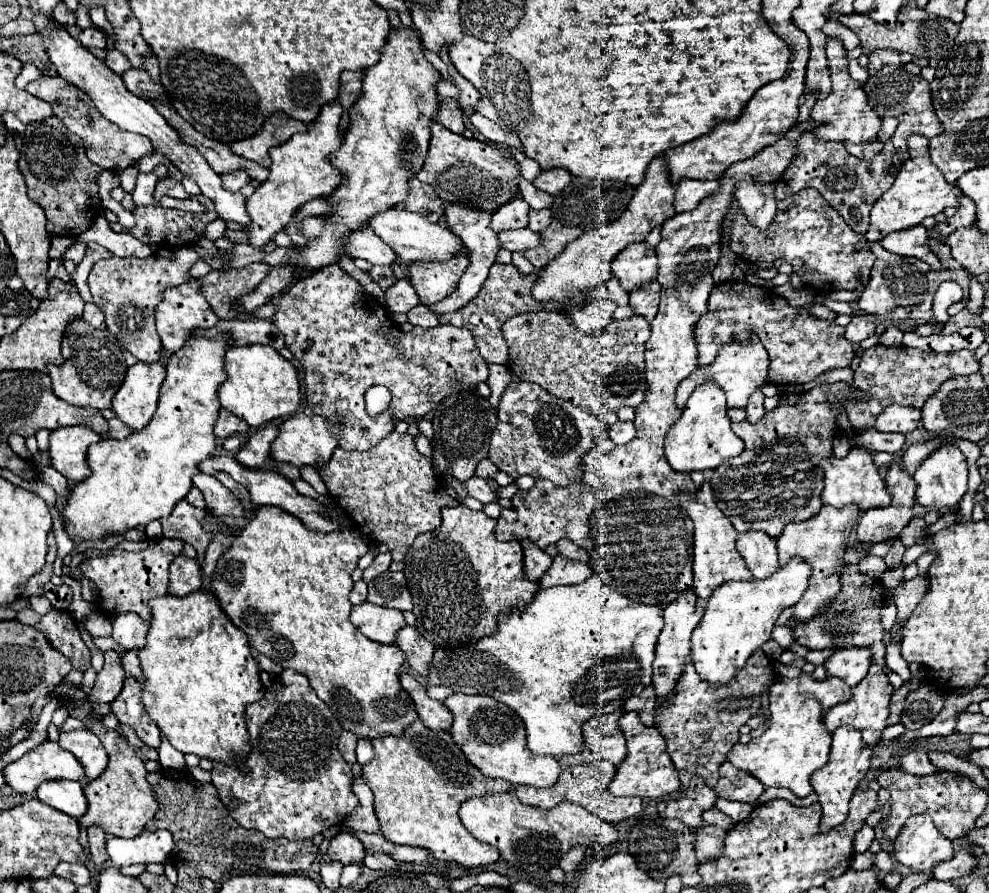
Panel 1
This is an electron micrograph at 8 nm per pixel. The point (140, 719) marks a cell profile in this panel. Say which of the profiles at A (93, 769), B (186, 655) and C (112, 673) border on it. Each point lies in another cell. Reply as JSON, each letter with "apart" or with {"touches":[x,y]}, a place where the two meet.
{"A":"apart","B":{"touches":[141,695]},"C":{"touches":[124,679]}}

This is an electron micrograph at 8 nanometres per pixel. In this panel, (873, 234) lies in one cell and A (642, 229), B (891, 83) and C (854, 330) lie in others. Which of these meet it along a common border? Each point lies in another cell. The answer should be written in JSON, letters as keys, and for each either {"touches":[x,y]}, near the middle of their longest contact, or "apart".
{"A":"apart","B":{"touches":[921,134]},"C":"apart"}

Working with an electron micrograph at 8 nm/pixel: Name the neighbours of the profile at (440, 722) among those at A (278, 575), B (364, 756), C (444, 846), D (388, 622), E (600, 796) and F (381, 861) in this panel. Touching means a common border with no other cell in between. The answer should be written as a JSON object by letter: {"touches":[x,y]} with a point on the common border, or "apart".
{"A":{"touches":[409,695]},"B":"apart","C":{"touches":[431,728]},"D":"apart","E":"apart","F":"apart"}

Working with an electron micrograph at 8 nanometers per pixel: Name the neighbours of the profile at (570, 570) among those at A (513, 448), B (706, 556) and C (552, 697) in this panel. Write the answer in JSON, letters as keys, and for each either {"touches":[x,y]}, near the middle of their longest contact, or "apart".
{"A":"apart","B":"apart","C":{"touches":[566,584]}}

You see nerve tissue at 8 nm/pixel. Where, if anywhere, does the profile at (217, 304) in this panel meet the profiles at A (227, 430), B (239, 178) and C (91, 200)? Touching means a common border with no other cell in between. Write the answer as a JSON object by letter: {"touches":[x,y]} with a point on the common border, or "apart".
{"A":"apart","B":"apart","C":"apart"}

